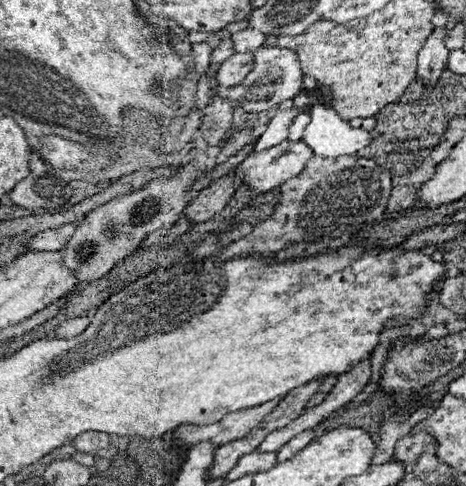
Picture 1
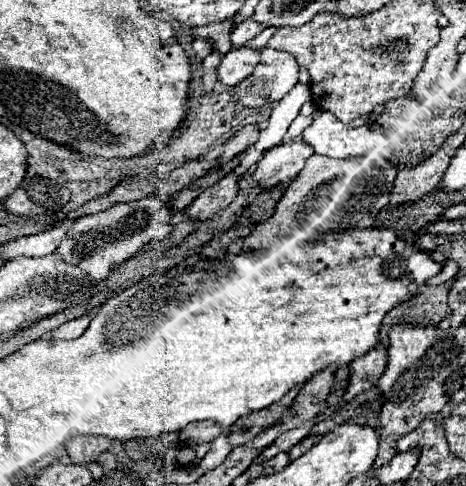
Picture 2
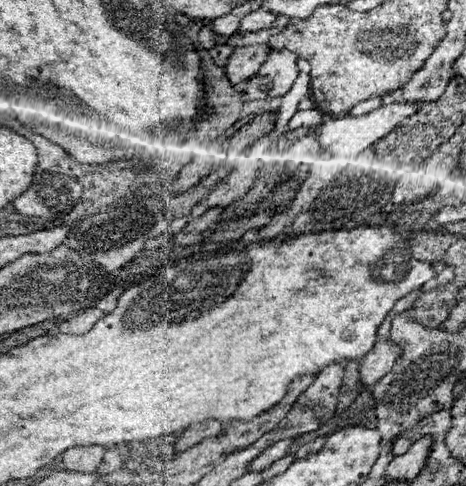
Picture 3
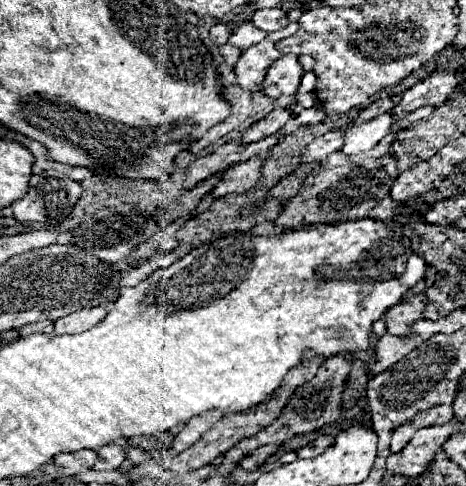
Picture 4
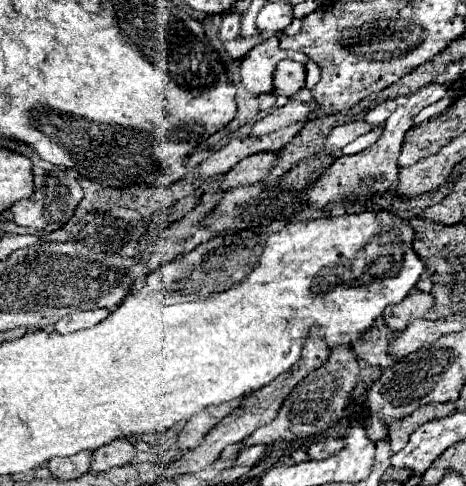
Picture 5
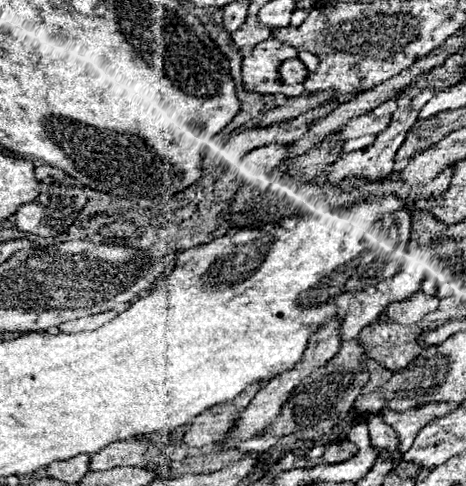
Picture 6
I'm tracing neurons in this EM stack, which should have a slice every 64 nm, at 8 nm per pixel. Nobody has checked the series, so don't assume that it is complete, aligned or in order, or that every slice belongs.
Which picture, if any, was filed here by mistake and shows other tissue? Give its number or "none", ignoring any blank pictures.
none

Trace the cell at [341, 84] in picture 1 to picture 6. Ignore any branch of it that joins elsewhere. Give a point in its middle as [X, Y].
[360, 46]

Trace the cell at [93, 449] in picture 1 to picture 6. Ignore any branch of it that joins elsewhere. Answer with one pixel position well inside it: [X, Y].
[73, 471]

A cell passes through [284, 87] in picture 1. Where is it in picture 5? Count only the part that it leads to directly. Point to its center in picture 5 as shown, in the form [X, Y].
[289, 76]

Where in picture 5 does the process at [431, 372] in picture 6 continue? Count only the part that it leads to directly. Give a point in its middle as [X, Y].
[435, 374]

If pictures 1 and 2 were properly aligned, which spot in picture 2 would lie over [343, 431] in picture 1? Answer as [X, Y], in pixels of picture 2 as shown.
[349, 430]

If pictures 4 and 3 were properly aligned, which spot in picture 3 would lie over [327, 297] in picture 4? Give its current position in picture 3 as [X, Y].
[331, 298]

